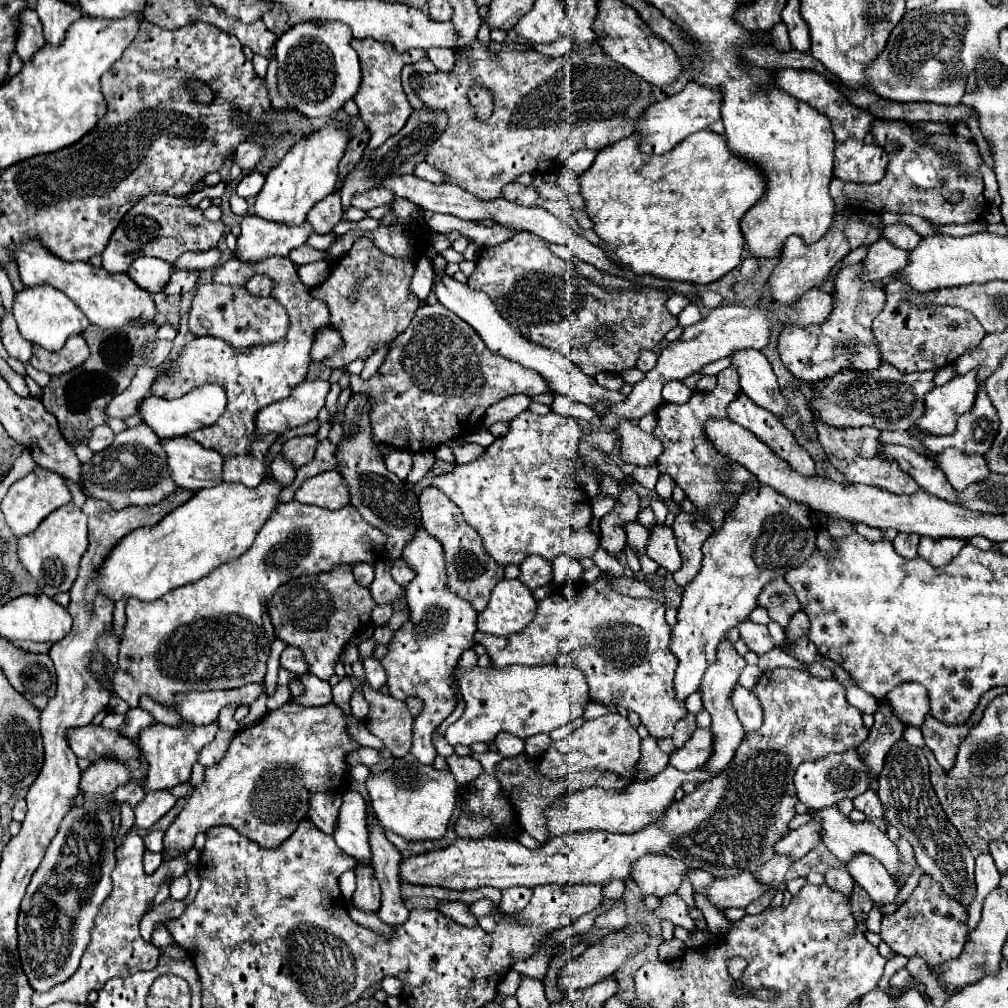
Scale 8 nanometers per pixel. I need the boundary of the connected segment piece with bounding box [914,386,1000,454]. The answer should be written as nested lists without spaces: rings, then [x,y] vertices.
[[[980,386],[974,406],[958,418],[958,426],[954,434],[926,436],[914,428],[914,436],[934,454],[942,452],[948,446],[960,448],[964,452],[986,454],[988,448],[992,446],[994,436],[998,434],[998,426],[1000,426],[1000,420],[998,420],[996,408],[992,406],[992,400],[988,400],[988,392],[984,390],[984,386]]]

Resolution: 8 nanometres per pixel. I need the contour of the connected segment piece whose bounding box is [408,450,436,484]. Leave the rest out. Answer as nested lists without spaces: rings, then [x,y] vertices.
[[[414,452],[412,454],[412,470],[410,470],[410,474],[408,474],[408,482],[412,482],[412,484],[416,484],[420,478],[424,478],[426,476],[426,472],[432,468],[432,464],[434,464],[434,454],[432,452]]]

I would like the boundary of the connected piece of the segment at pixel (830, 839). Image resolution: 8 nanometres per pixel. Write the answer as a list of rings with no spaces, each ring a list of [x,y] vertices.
[[[838,804],[836,806],[826,806],[824,810],[814,810],[810,812],[810,816],[820,824],[820,838],[824,842],[824,846],[840,860],[840,862],[848,862],[854,854],[858,852],[864,852],[864,854],[870,854],[874,856],[876,860],[880,860],[888,872],[896,878],[898,876],[898,862],[900,862],[900,856],[898,856],[898,848],[894,842],[888,840],[888,836],[884,832],[878,830],[878,826],[874,826],[872,822],[852,822],[848,816],[842,816],[840,810],[838,810]]]

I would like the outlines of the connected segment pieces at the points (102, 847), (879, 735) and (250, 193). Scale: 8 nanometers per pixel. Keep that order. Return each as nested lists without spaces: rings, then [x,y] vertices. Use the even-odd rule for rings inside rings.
[[[102,758],[98,762],[92,762],[92,766],[82,774],[82,782],[80,782],[80,790],[84,792],[84,798],[86,798],[84,806],[76,808],[72,804],[70,812],[60,822],[58,834],[50,842],[46,856],[44,856],[40,868],[36,870],[36,874],[32,876],[32,882],[26,890],[26,896],[20,906],[20,916],[18,916],[18,948],[20,948],[22,968],[32,984],[32,988],[38,992],[46,992],[52,986],[66,982],[76,972],[82,952],[86,950],[86,946],[90,942],[90,928],[92,928],[94,916],[98,914],[98,906],[106,900],[106,896],[112,890],[110,872],[116,862],[114,842],[112,842],[112,816],[108,814],[108,808],[112,806],[112,798],[108,798],[108,796],[112,796],[112,790],[116,786],[126,784],[128,780],[130,780],[128,768],[122,762],[112,760],[112,758]],[[62,894],[72,894],[72,910],[70,908],[66,910],[64,906],[60,906],[60,902],[64,900],[64,898],[60,898]]]
[[[880,700],[880,708],[874,714],[874,726],[870,728],[868,738],[858,746],[858,752],[874,778],[880,774],[884,756],[888,754],[892,744],[902,738],[902,730],[904,724],[892,714],[892,710],[888,710],[888,702]]]
[[[252,170],[238,182],[236,194],[242,198],[254,198],[262,190],[262,184],[264,184],[264,174],[258,170]]]

